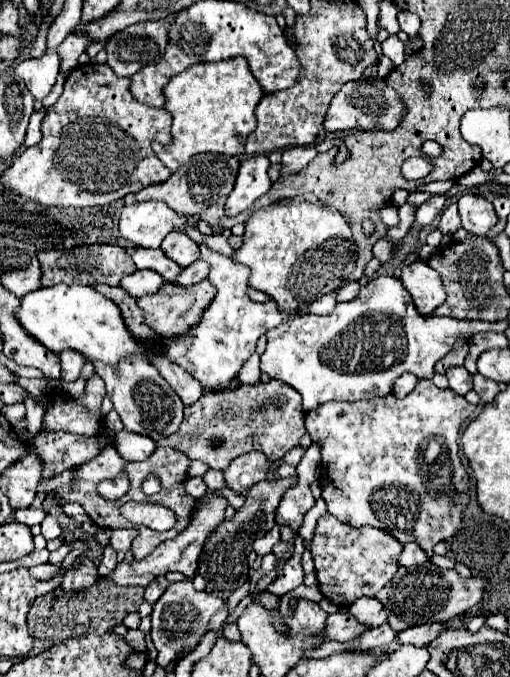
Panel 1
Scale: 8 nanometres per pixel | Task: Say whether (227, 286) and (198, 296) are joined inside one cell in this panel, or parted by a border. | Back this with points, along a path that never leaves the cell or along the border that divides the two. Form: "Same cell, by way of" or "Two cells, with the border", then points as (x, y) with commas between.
Two cells, with the border (164, 340), (186, 337), (200, 324), (205, 309), (208, 309), (209, 305), (212, 304), (217, 292), (217, 288), (208, 279)

